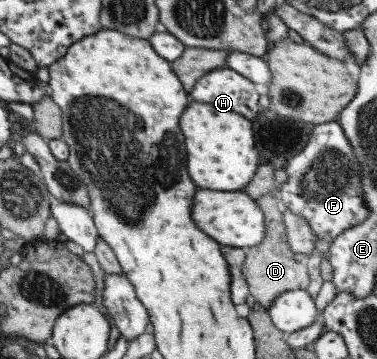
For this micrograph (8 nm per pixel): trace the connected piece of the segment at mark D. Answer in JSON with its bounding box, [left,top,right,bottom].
[243,193,311,310]

